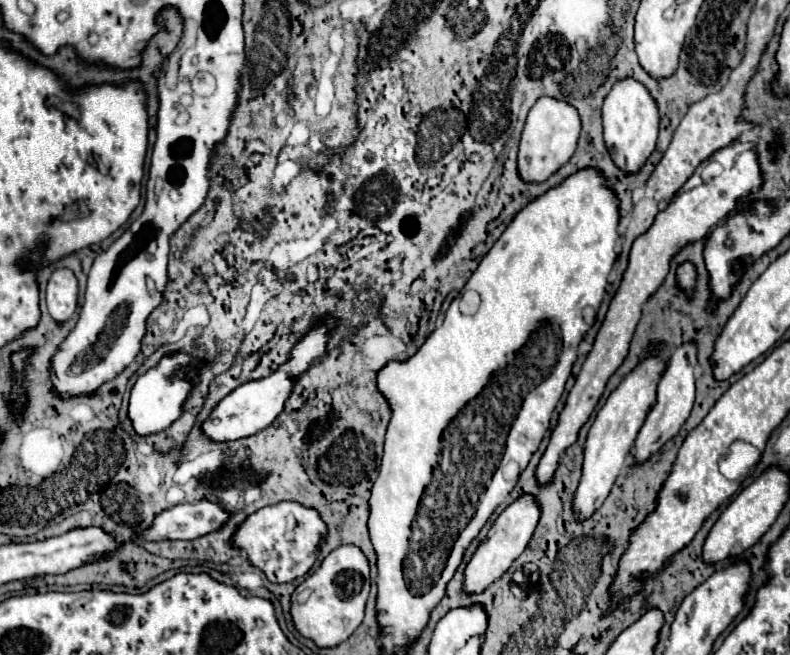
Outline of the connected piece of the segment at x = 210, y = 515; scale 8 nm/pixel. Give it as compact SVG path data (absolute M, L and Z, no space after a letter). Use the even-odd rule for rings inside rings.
M195 501L171 507L155 517L153 525L139 535L145 541L163 539L197 539L199 535L217 531L227 521L227 511L211 501Z

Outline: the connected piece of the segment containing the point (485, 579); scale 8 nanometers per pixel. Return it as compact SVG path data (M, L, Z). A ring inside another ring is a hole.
M529 493L521 495L517 501L513 501L497 517L497 521L493 523L493 527L487 533L487 537L483 539L483 543L479 545L477 553L473 555L473 559L469 561L469 565L465 569L465 589L469 593L481 593L481 591L485 591L495 579L499 579L511 567L511 563L525 551L531 535L537 529L539 517L541 517L539 503Z

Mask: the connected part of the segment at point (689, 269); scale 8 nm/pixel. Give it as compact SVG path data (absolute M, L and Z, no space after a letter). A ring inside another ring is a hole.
M683 263L677 269L677 283L683 291L687 291L687 293L693 291L693 287L695 287L695 267L691 263Z

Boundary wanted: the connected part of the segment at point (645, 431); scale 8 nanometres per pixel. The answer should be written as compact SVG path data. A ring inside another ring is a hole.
M695 341L683 343L669 357L669 367L657 385L657 401L655 401L653 409L649 411L649 415L635 439L635 447L633 447L635 461L645 461L649 455L657 453L671 437L675 437L679 433L681 425L689 417L693 401L695 401L695 365L697 365L697 343Z

